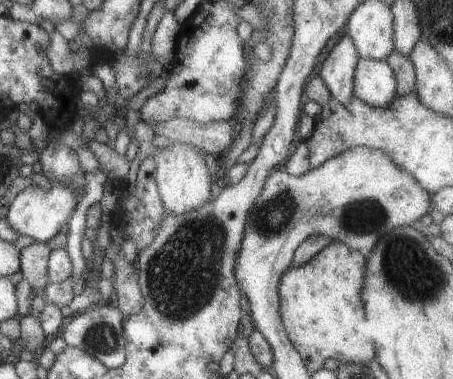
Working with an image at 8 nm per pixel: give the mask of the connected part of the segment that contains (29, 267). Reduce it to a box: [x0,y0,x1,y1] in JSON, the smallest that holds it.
[20,242,52,316]

